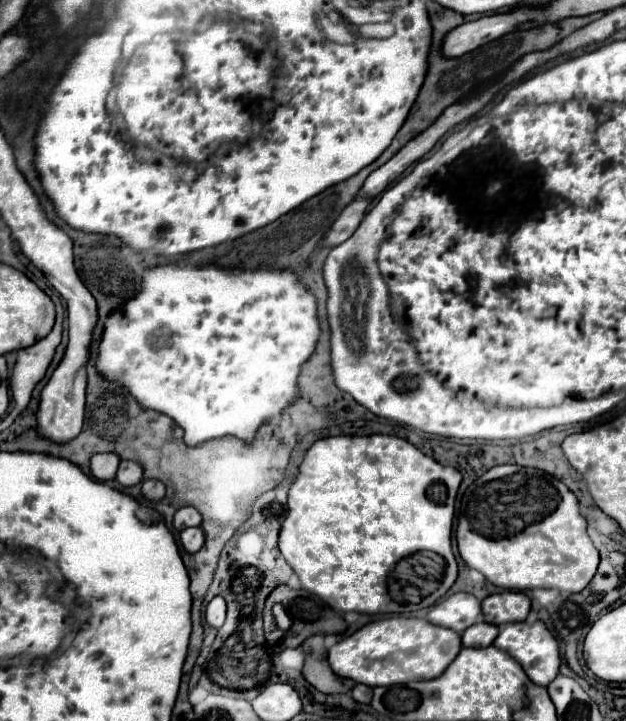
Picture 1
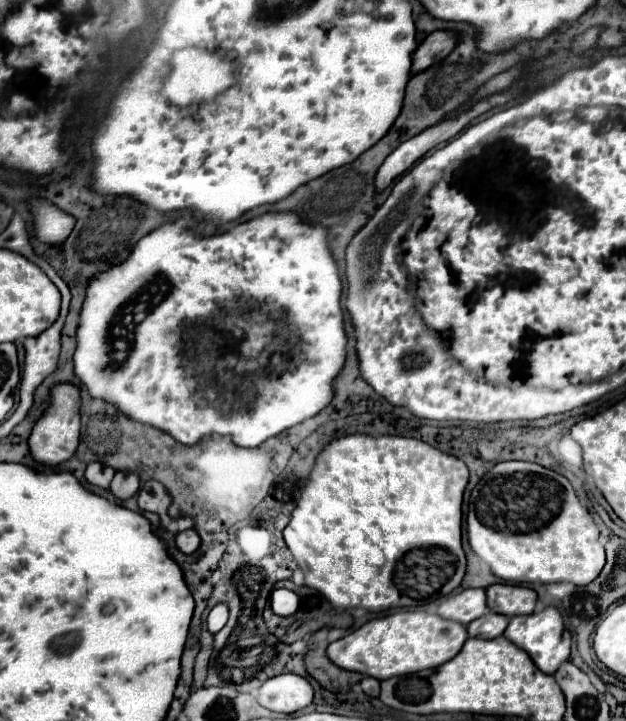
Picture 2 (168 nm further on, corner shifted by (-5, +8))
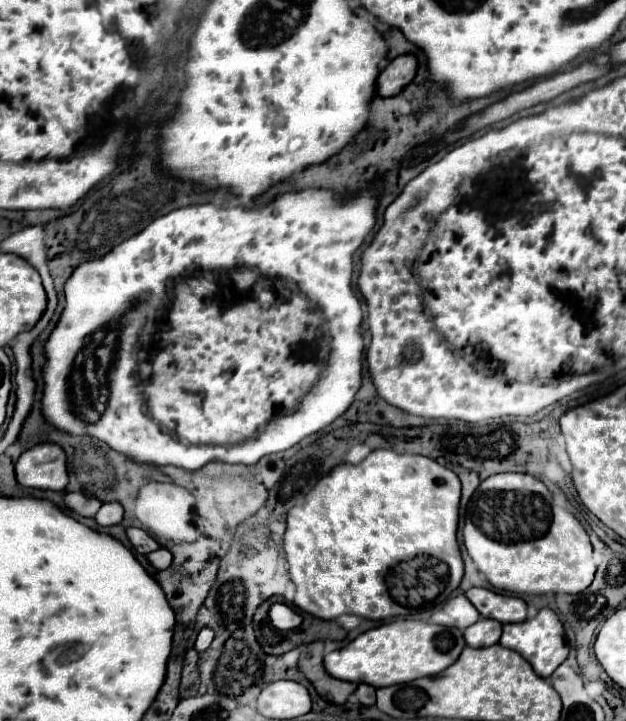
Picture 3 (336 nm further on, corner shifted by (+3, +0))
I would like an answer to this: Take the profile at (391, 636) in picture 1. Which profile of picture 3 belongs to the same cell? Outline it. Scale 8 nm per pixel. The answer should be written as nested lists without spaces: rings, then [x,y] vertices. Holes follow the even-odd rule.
[[[394,620],[388,624],[380,624],[354,638],[348,646],[326,654],[324,666],[334,678],[356,684],[364,682],[374,688],[382,688],[440,674],[456,662],[464,646],[466,642],[462,630],[458,628],[446,628],[420,620]]]

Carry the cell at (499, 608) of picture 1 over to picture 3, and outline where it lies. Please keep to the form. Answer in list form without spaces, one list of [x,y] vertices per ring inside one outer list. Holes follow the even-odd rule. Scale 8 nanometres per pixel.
[[[470,588],[466,598],[484,618],[492,618],[502,624],[526,620],[526,602],[518,596],[506,596],[486,588]]]

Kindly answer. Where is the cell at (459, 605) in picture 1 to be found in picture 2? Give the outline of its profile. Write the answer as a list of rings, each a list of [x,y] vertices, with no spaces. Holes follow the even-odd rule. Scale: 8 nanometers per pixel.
[[[468,588],[456,594],[448,594],[442,598],[438,606],[438,614],[442,618],[462,622],[464,626],[472,620],[484,616],[488,612],[486,606],[486,592],[482,588]]]

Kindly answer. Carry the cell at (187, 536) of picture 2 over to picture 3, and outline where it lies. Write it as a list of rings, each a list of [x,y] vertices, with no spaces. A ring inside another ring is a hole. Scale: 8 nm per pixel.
[[[158,548],[158,550],[150,552],[146,558],[156,570],[166,570],[170,566],[170,562],[172,562],[172,554],[166,548]]]

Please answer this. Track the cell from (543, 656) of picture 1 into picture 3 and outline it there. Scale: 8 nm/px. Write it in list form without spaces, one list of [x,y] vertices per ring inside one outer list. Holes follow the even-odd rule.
[[[542,608],[536,614],[536,618],[532,618],[532,620],[524,620],[518,624],[504,624],[500,644],[504,648],[512,648],[512,650],[520,652],[532,664],[534,672],[544,678],[548,678],[568,658],[568,652],[570,652],[570,646],[566,644],[564,626],[562,626],[560,618],[556,616],[556,612],[550,608]]]

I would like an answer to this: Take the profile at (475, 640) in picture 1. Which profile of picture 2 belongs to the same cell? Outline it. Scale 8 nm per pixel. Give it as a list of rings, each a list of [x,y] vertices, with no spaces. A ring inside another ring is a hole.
[[[488,612],[482,618],[468,624],[468,634],[470,634],[470,638],[474,638],[474,636],[478,636],[478,638],[496,638],[506,630],[506,626],[508,626],[508,616]]]

